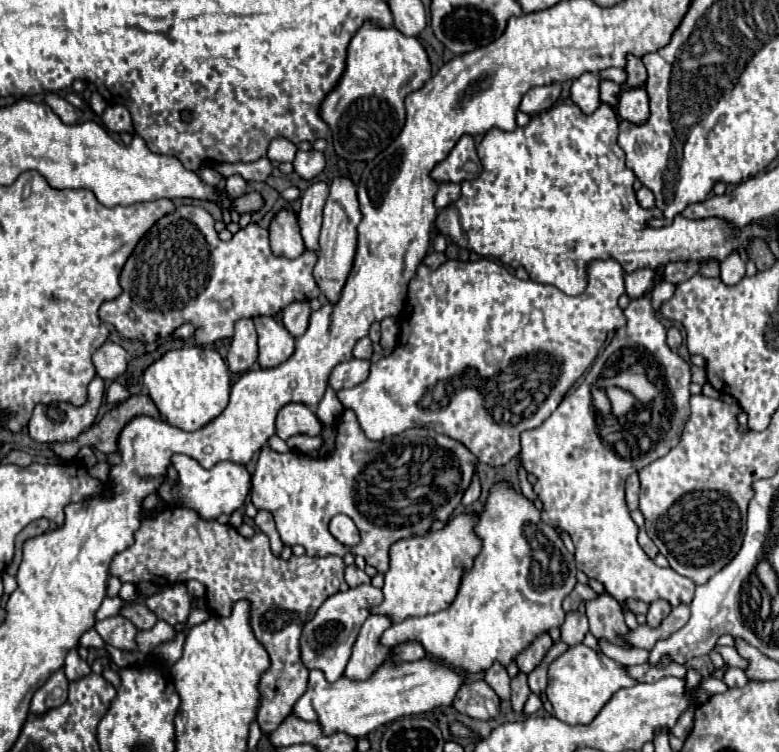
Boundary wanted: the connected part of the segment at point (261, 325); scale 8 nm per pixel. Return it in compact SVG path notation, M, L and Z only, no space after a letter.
M255 317L253 321L259 335L259 365L277 367L287 361L295 351L293 335L273 317Z

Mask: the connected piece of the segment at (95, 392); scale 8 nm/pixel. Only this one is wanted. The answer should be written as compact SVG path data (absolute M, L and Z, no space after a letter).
M95 377L89 383L89 401L83 407L75 407L71 403L35 405L27 425L31 439L37 443L75 441L95 421L103 393L103 379Z

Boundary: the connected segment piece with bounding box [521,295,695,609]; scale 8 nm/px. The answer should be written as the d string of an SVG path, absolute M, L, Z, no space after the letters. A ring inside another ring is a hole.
M645 295L641 299L631 299L631 303L625 309L625 317L627 317L627 325L623 329L619 329L613 337L613 341L603 349L603 353L595 359L595 363L591 365L589 373L585 375L585 379L571 389L563 401L559 403L559 407L535 429L523 431L521 433L521 459L523 465L529 473L533 473L537 477L537 483L533 485L533 491L537 493L537 499L543 503L541 509L541 521L559 529L565 529L575 545L575 559L577 559L577 569L583 569L583 573L591 579L597 579L599 583L603 583L605 591L623 607L627 601L645 601L645 603L653 603L657 599L665 599L669 601L671 607L677 607L681 603L691 603L693 599L693 591L695 591L695 583L683 575L679 575L677 571L673 571L671 567L663 569L657 567L647 555L645 551L639 547L637 543L637 525L633 523L629 509L625 505L625 479L635 473L637 469L649 465L651 461L667 455L681 437L683 425L687 421L689 411L689 385L691 385L691 365L687 361L683 361L677 353L673 353L667 343L665 343L665 327L661 325L661 321L657 319L655 311L651 309L651 297ZM629 351L639 351L641 361L647 365L647 373L649 379L657 385L659 389L659 397L655 397L655 401L651 401L653 413L649 415L647 423L605 423L603 415L595 409L593 399L591 399L591 387L595 385L595 381L599 379L601 371L605 369L605 365L609 361L613 361L615 357L621 359L623 355L629 357Z

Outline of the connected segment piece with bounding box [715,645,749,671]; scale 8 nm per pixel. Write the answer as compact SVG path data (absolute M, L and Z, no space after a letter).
M715 647L715 651L719 651L721 655L723 655L723 659L725 659L725 663L729 665L729 667L739 667L739 669L749 669L749 661L747 659L743 659L733 647Z

